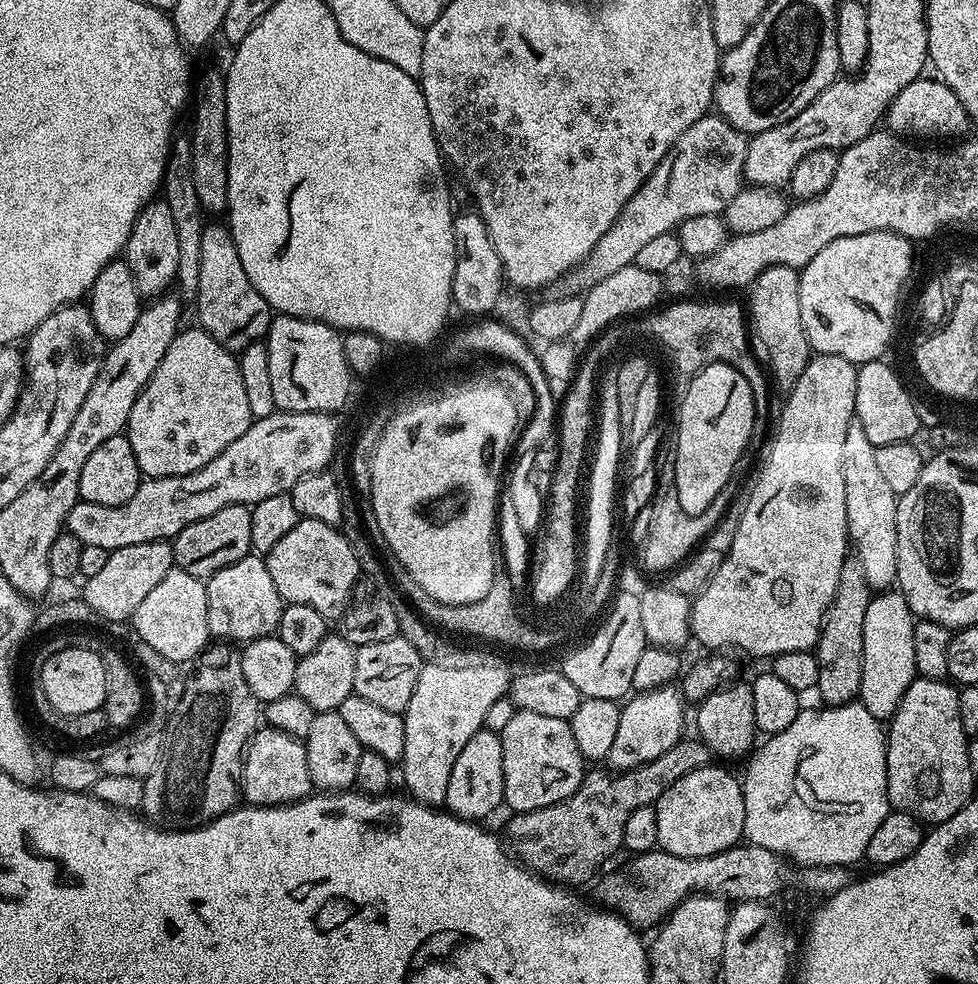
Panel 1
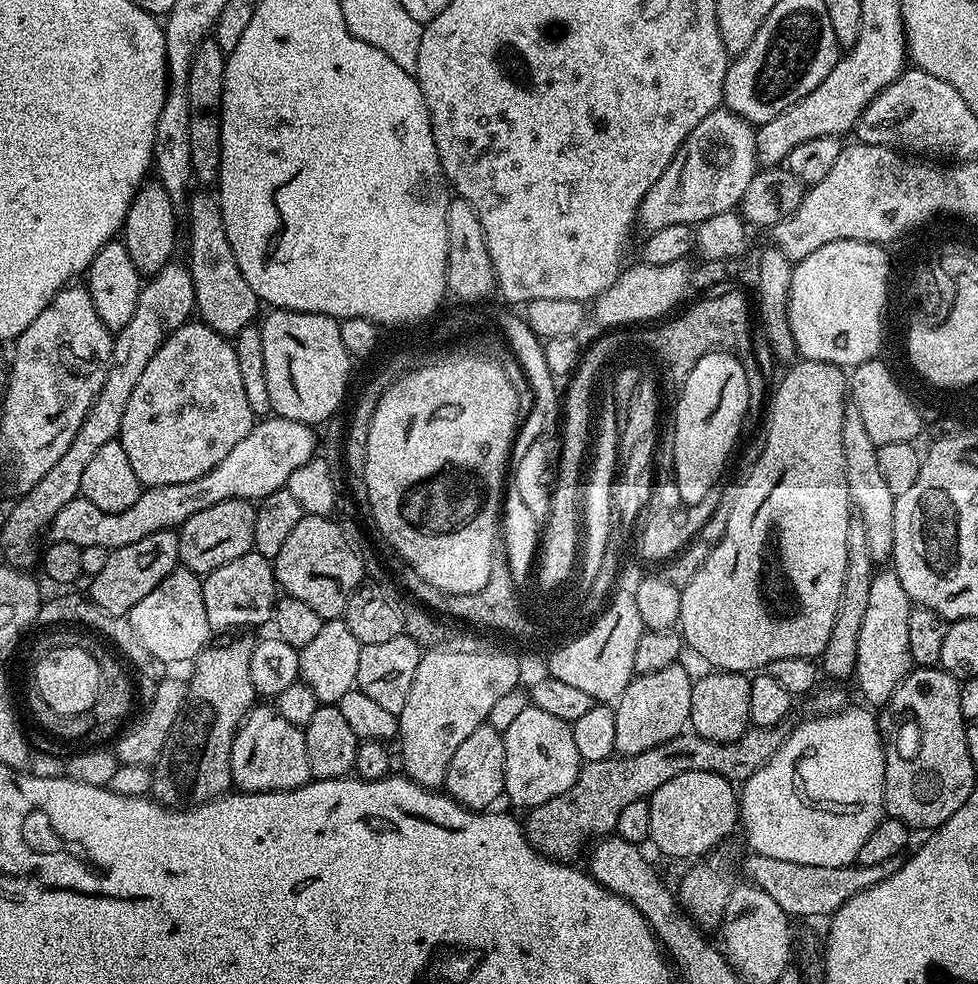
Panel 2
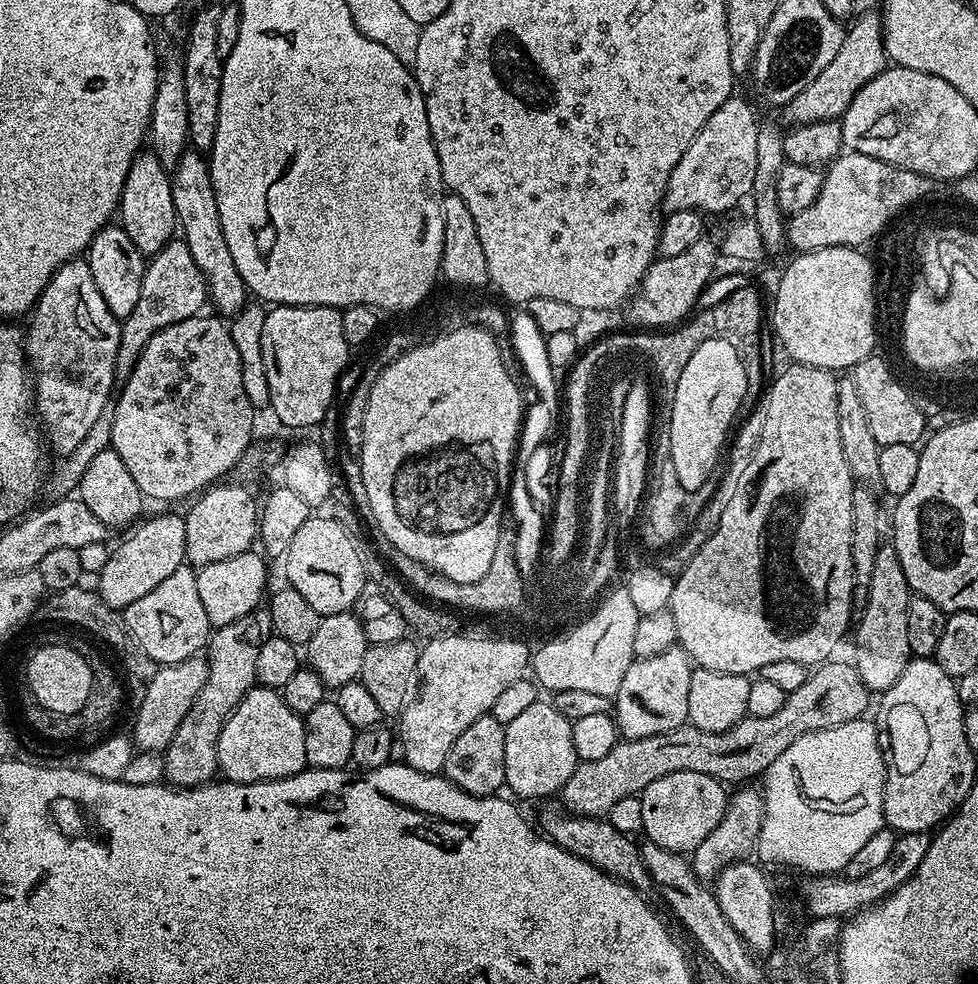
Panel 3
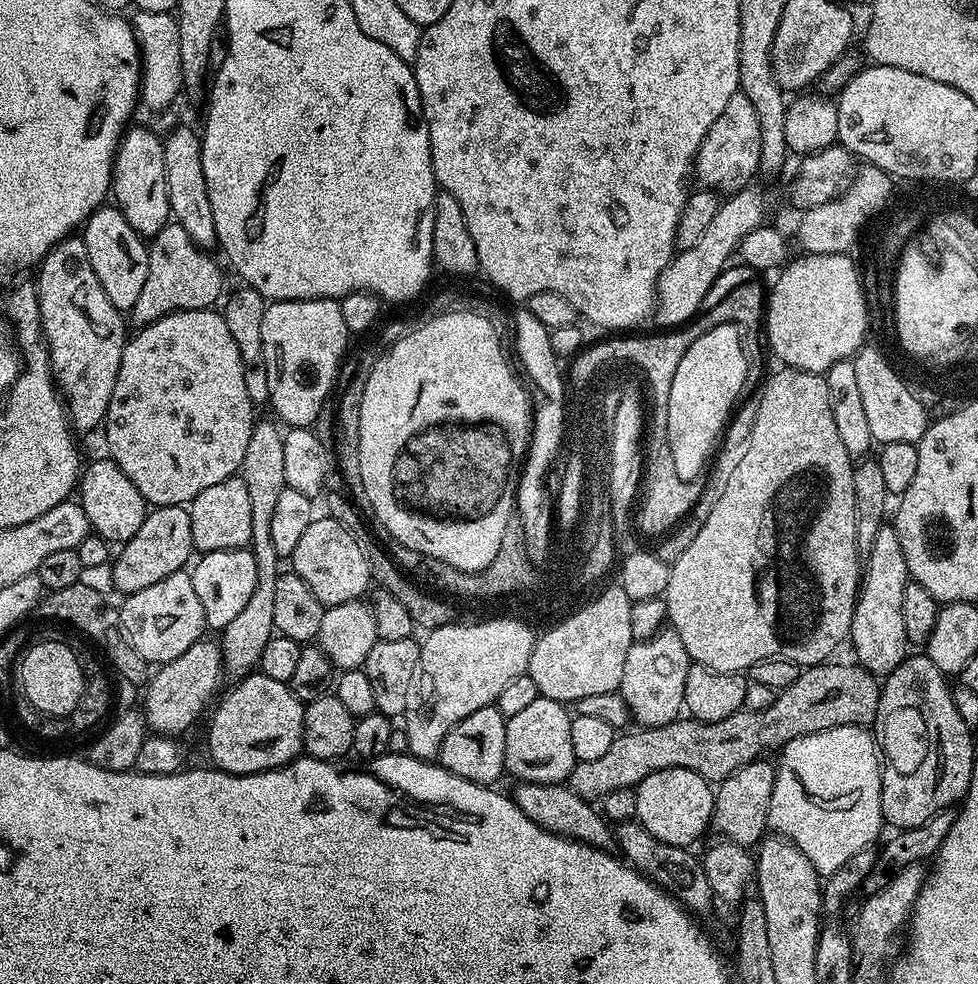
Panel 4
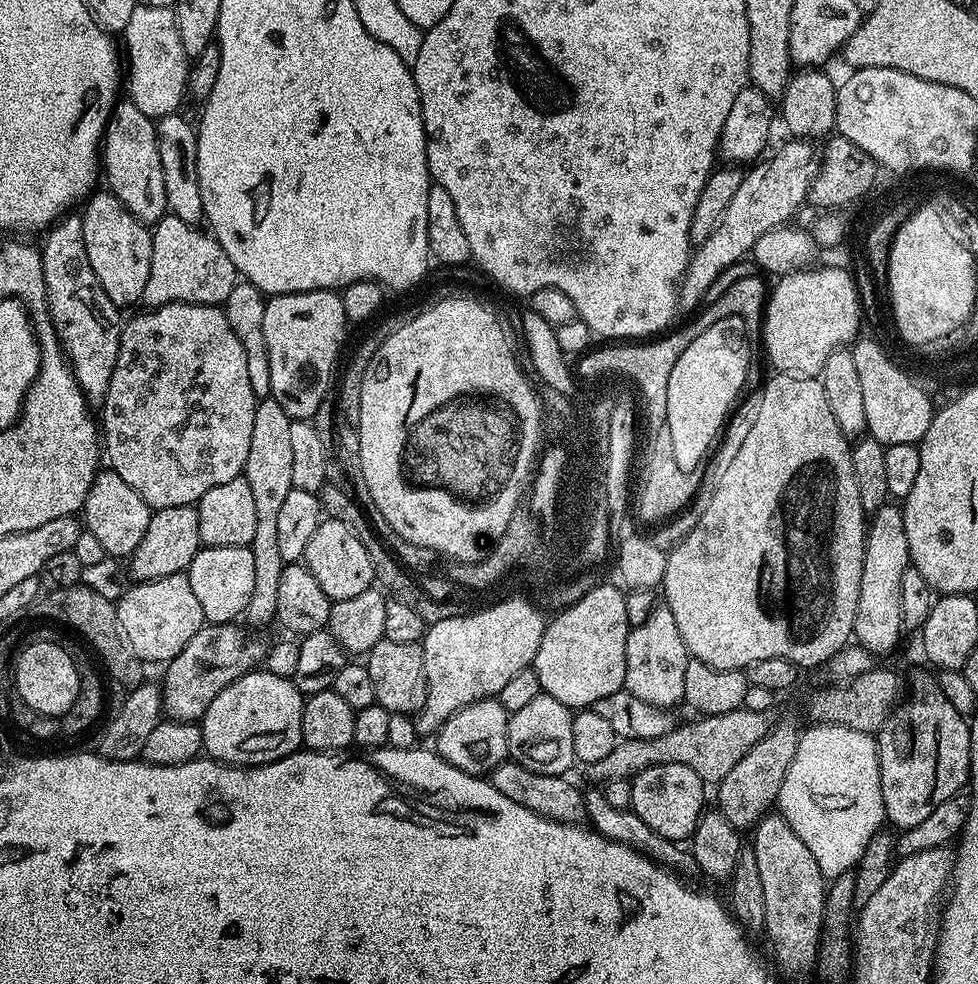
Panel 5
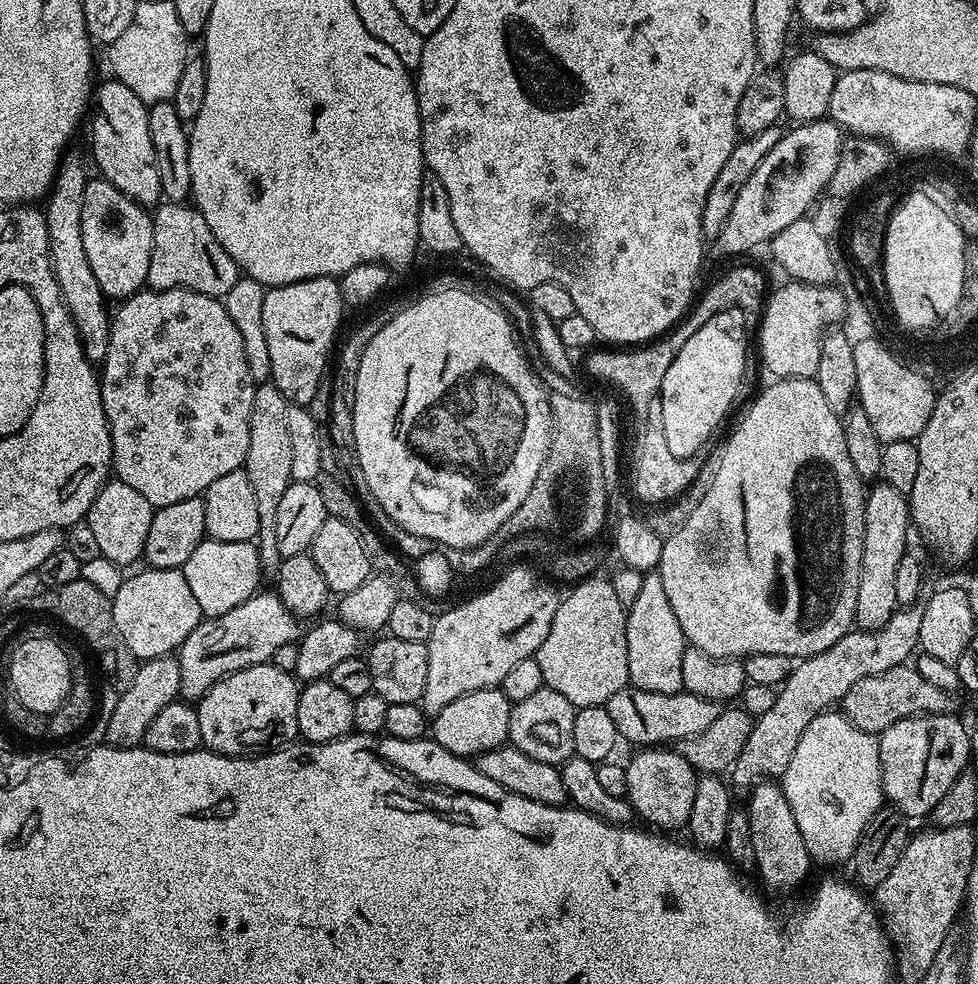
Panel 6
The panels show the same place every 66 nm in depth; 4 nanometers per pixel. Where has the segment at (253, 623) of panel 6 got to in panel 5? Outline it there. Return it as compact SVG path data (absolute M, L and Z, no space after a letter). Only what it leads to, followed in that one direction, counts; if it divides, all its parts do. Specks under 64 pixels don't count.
M239 623L210 624L204 627L182 646L177 656L167 661L163 669L162 691L164 693L164 709L171 719L199 721L206 714L210 702L218 698L218 694L230 682L245 676L257 666L265 663L269 645L263 644L256 636L247 632L247 627L239 628Z

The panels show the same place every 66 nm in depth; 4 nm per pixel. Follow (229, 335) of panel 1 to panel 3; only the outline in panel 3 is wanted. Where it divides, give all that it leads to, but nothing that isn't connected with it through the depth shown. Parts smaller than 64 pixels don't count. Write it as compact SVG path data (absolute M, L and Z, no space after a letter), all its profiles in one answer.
M186 150L176 167L171 169L174 210L179 235L190 246L194 266L202 270L204 281L208 283L208 298L221 317L231 318L241 312L249 303L250 293L234 266L234 257L226 246L226 234L222 234L222 218L218 218L218 202L214 198L214 186L208 173L207 159L195 150Z

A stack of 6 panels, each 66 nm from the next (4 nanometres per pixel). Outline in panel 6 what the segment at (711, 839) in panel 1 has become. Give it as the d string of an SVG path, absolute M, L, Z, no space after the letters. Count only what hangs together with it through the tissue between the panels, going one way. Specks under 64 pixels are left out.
M644 746L639 749L640 752L632 761L627 761L626 764L626 790L628 791L626 800L627 803L635 810L637 817L642 821L645 820L645 825L651 826L656 830L672 830L668 828L680 828L683 829L687 825L688 819L690 818L690 810L694 807L694 794L696 793L696 782L698 779L698 773L695 768L693 768L690 762L686 762L686 758L680 756L679 751L673 750L668 746Z

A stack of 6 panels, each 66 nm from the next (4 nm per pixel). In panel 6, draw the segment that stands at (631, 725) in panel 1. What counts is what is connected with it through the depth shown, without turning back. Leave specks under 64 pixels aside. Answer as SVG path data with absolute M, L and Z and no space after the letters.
M659 571L644 576L638 598L627 605L626 650L628 651L628 679L631 687L650 690L654 694L674 694L684 691L682 682L682 654L686 647L684 631L674 618L670 598L662 586Z

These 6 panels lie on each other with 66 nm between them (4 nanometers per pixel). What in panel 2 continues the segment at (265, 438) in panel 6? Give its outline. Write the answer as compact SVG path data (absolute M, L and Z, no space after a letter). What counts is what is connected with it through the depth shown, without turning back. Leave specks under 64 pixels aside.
M220 634L200 651L191 665L192 677L187 677L184 705L180 717L168 736L166 746L159 760L152 768L151 799L168 808L177 810L205 804L208 800L218 800L233 787L230 770L230 750L236 731L244 723L244 717L252 711L258 695L250 676L250 660L254 640L248 634Z

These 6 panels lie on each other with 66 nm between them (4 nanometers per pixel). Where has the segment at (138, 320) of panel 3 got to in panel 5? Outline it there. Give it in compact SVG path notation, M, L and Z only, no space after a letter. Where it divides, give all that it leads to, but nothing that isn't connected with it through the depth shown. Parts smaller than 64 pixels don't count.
M165 214L163 218L155 224L151 229L152 234L152 253L150 254L150 278L146 278L146 288L144 290L143 303L148 308L156 308L159 304L170 304L173 302L183 302L185 304L214 304L217 306L223 305L226 298L230 298L230 290L234 290L234 286L238 282L238 273L234 262L230 262L230 258L226 258L226 250L222 250L222 246L214 239L203 227L187 224L171 214Z

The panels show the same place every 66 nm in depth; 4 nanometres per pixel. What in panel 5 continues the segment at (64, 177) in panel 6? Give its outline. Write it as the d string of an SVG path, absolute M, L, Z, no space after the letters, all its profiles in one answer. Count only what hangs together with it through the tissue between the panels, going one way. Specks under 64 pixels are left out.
M61 215L56 223L47 229L48 237L40 248L42 274L46 282L48 313L52 315L52 324L56 328L56 335L68 358L68 363L72 365L72 373L76 376L81 390L84 391L84 397L93 405L100 406L103 405L104 395L114 370L114 362L118 356L122 316L116 304L110 302L110 298L106 298L106 290L102 290L94 274L94 266L90 266L90 254L86 254L84 241L84 221L79 215L72 215Z

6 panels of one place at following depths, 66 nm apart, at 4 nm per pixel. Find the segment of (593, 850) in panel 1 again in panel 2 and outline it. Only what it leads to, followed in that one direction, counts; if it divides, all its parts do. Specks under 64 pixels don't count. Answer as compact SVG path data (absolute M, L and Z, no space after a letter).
M752 726L742 734L742 738L723 744L710 742L710 738L695 734L681 734L650 750L642 750L642 754L614 754L609 760L587 762L580 769L580 777L566 794L558 794L558 798L542 802L525 815L528 817L523 817L524 836L537 852L551 860L575 861L575 856L580 851L581 855L593 838L615 833L618 814L622 814L630 802L647 800L654 790L658 790L658 786L662 786L662 782L670 782L670 778L678 778L678 774L687 772L709 772L733 782L749 780L758 769L766 766L766 762L770 762L770 758L774 758L785 735L783 727Z

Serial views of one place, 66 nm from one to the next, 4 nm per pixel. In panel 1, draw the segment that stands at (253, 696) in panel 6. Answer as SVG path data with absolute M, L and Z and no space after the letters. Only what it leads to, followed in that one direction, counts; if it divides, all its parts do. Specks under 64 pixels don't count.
M271 726L261 727L252 735L244 754L244 777L240 780L240 791L243 799L257 808L293 804L313 795L314 785L310 778L310 766L306 762L304 740Z

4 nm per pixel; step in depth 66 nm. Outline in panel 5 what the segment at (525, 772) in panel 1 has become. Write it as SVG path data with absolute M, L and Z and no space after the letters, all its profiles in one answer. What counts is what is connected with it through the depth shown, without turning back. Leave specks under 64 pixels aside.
M541 695L508 717L508 755L517 764L538 773L563 776L574 764L573 713L558 698Z

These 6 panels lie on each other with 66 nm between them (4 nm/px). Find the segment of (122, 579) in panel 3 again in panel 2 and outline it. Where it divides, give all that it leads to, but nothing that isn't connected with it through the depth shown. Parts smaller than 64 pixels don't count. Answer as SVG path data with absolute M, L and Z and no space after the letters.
M158 530L154 534L146 534L138 542L130 542L130 546L113 548L106 558L106 567L93 578L90 593L92 603L112 616L127 616L129 610L138 606L162 578L166 578L178 566L178 535L172 530Z

